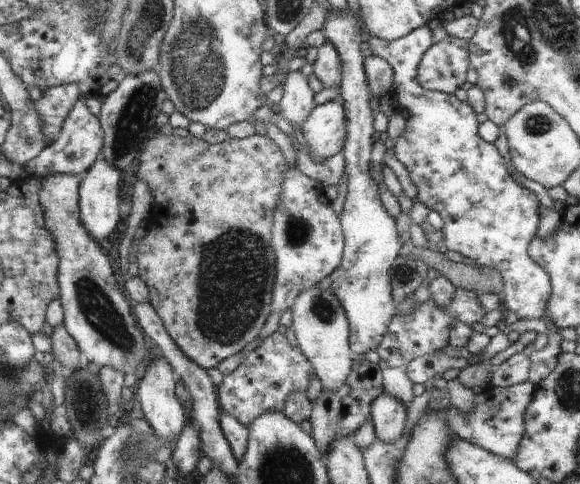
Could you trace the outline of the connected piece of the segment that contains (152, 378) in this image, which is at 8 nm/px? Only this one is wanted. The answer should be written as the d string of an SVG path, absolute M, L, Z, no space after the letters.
M160 355L159 358L153 357L149 367L146 368L144 377L139 381L137 387L137 399L141 403L144 417L151 423L151 427L157 431L157 437L163 441L175 441L181 435L186 421L185 406L175 395L177 387L177 375L171 363Z

